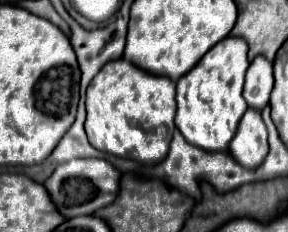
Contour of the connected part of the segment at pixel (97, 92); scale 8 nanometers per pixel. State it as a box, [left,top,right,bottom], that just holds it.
[86,58,176,162]

